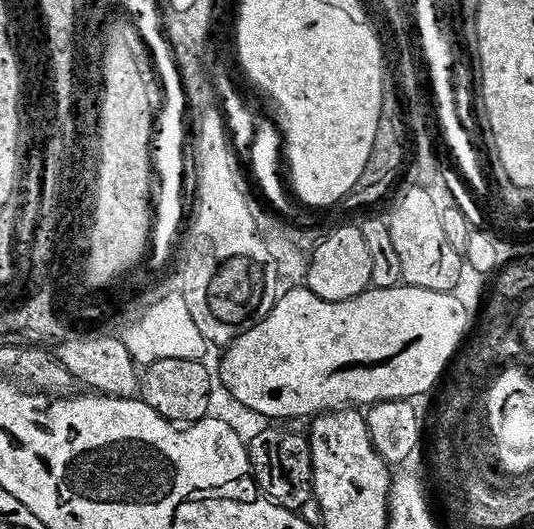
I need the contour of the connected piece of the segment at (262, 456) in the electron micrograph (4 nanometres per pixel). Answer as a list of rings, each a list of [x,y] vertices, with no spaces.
[[[262,431],[259,433],[259,435],[257,432],[257,434],[250,439],[248,443],[248,450],[250,452],[250,470],[252,472],[253,482],[258,482],[259,489],[262,490],[263,493],[275,503],[275,505],[273,504],[275,508],[281,509],[282,511],[293,511],[298,513],[303,510],[301,507],[304,506],[306,502],[311,502],[314,494],[314,466],[310,460],[310,444],[305,438],[303,438],[303,436],[301,439],[301,437],[298,435],[285,435],[285,433],[282,431]]]

